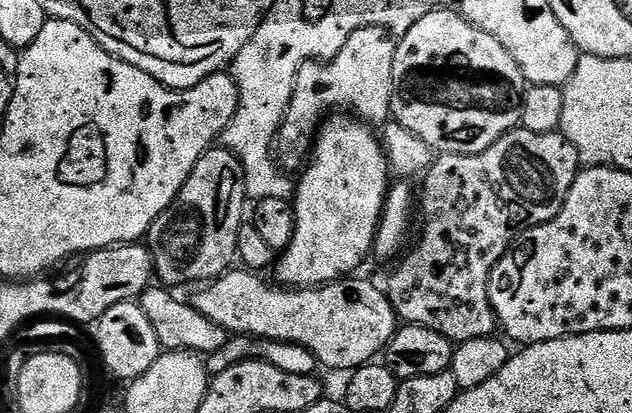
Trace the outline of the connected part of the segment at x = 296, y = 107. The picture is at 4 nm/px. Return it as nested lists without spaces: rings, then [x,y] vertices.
[[[384,28],[354,30],[333,60],[307,60],[300,67],[290,106],[276,137],[275,151],[285,173],[299,173],[307,165],[324,121],[337,110],[343,110],[369,126],[377,126],[391,117],[397,43],[397,37]]]

